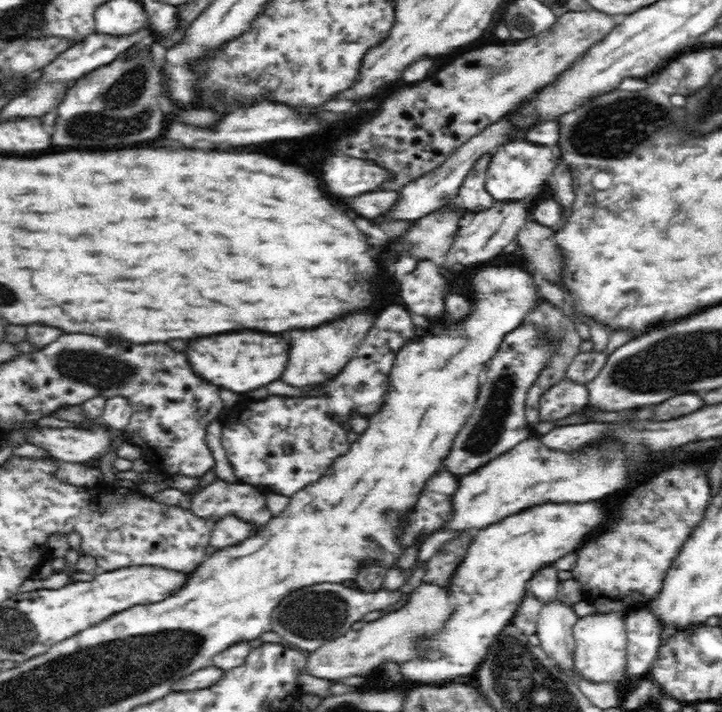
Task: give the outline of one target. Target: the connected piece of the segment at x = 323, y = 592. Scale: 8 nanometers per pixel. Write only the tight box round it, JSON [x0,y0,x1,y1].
[270,583,402,653]

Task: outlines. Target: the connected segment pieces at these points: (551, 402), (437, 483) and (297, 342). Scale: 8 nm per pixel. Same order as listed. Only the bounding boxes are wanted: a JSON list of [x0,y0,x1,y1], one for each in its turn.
[[539,376,588,420],[393,467,463,554],[280,316,372,388]]

